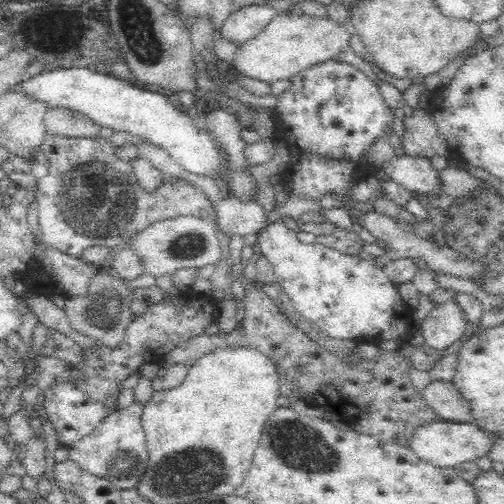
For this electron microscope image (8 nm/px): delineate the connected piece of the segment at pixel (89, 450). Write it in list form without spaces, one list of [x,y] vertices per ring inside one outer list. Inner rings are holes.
[[[138,402],[110,413],[88,436],[73,443],[67,458],[90,474],[107,478],[120,490],[134,488],[148,468],[149,454],[142,422],[144,411],[145,403]]]

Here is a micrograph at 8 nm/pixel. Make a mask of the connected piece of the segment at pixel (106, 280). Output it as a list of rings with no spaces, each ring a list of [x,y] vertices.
[[[107,263],[105,266],[97,268],[86,291],[88,294],[84,294],[84,296],[65,297],[64,309],[71,327],[104,346],[118,346],[123,339],[126,327],[133,319],[130,311],[130,300],[132,300],[134,288],[128,284],[126,278],[122,278]]]

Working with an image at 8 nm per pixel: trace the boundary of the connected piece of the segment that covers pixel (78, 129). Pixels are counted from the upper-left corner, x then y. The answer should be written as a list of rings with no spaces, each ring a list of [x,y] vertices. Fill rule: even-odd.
[[[61,108],[49,109],[44,115],[44,124],[47,133],[68,138],[97,137],[101,130],[98,124],[86,116]]]

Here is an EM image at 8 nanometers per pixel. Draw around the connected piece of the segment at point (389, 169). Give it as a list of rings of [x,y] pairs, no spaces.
[[[404,154],[392,158],[392,160],[385,162],[385,164],[378,168],[381,169],[382,167],[390,179],[398,184],[402,184],[402,186],[405,186],[408,190],[423,193],[424,195],[430,194],[430,196],[440,196],[440,194],[443,194],[443,184],[441,183],[439,175],[440,171],[436,172],[436,170],[432,168],[432,162],[430,162],[428,158],[422,156],[407,156]]]

